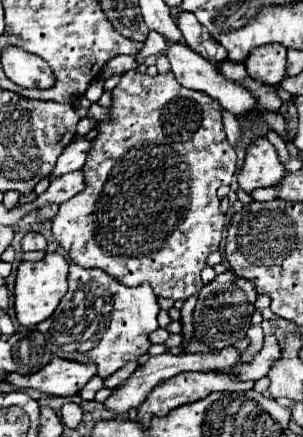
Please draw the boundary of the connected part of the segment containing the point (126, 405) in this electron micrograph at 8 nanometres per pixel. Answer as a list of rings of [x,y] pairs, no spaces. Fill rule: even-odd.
[[[228,346],[220,352],[212,352],[212,354],[160,354],[160,356],[152,356],[144,366],[138,366],[136,372],[126,380],[122,382],[120,386],[116,386],[110,394],[110,398],[104,402],[104,408],[108,408],[110,412],[116,412],[116,414],[126,414],[128,410],[132,408],[138,408],[144,398],[150,394],[150,390],[154,386],[158,386],[162,380],[168,380],[180,372],[188,372],[188,370],[216,370],[216,372],[224,372],[228,370],[230,366],[234,366],[236,358],[238,358],[238,350],[234,346]]]

